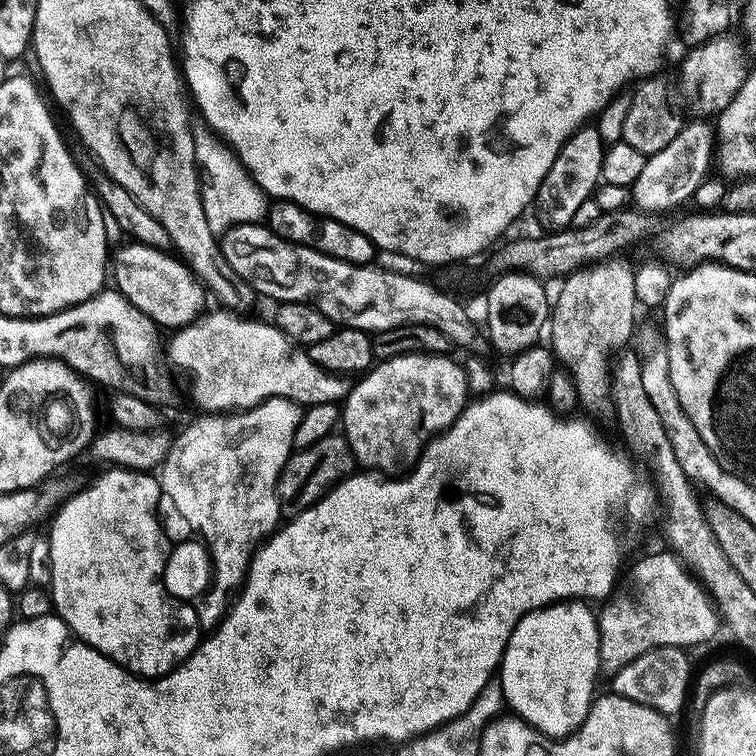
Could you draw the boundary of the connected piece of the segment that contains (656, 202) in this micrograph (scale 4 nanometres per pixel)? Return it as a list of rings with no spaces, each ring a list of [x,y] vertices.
[[[693,119],[693,124],[685,123],[681,127],[680,133],[670,142],[670,146],[662,146],[654,155],[647,157],[642,166],[642,174],[632,183],[630,189],[630,200],[640,212],[651,214],[650,212],[668,212],[671,208],[676,208],[679,204],[688,204],[692,195],[698,190],[698,186],[709,175],[708,166],[711,167],[714,158],[714,128],[711,123],[703,119]]]

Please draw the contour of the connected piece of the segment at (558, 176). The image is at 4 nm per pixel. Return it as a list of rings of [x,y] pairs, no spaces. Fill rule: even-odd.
[[[596,126],[579,128],[565,142],[558,158],[554,158],[554,166],[550,166],[546,178],[542,178],[542,186],[538,186],[538,194],[534,201],[534,212],[540,215],[545,229],[559,230],[569,227],[578,206],[594,196],[597,185],[601,183],[600,171],[605,149]]]

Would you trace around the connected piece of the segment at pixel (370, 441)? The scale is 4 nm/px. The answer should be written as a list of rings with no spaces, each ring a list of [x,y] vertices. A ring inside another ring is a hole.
[[[427,352],[395,356],[379,361],[357,379],[360,380],[357,384],[355,381],[351,385],[342,404],[342,435],[351,446],[361,469],[375,470],[380,474],[400,474],[411,469],[420,459],[428,441],[452,427],[452,423],[460,417],[469,403],[470,393],[463,363],[455,364],[450,357],[448,354]]]

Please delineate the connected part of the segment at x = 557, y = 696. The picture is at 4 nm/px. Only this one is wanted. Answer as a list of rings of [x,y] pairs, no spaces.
[[[562,600],[554,604],[548,604],[544,608],[534,610],[530,614],[523,616],[521,620],[514,626],[514,630],[510,634],[510,642],[504,651],[504,657],[500,660],[498,669],[498,683],[500,689],[504,692],[505,705],[510,709],[513,708],[526,723],[532,728],[537,728],[542,735],[548,736],[544,738],[563,738],[571,736],[573,732],[579,728],[580,724],[588,716],[588,707],[591,706],[594,697],[597,695],[596,676],[601,675],[600,670],[600,625],[598,616],[595,611],[591,612],[587,603],[579,600]]]

